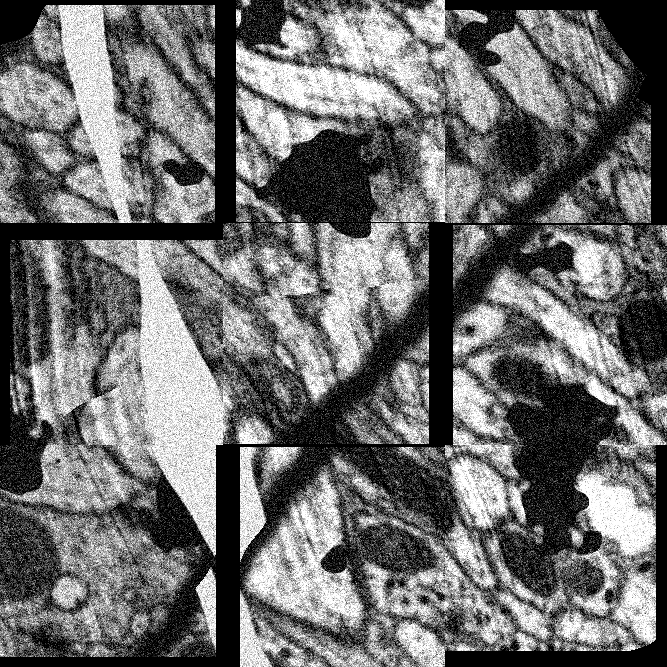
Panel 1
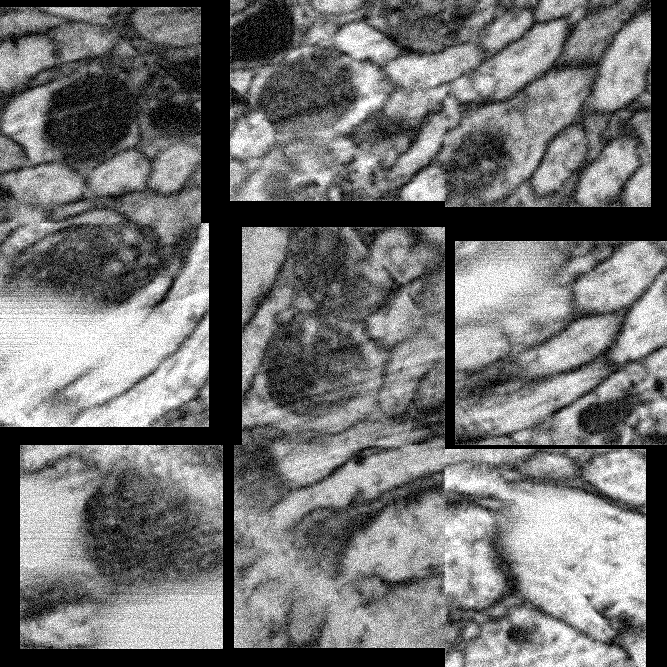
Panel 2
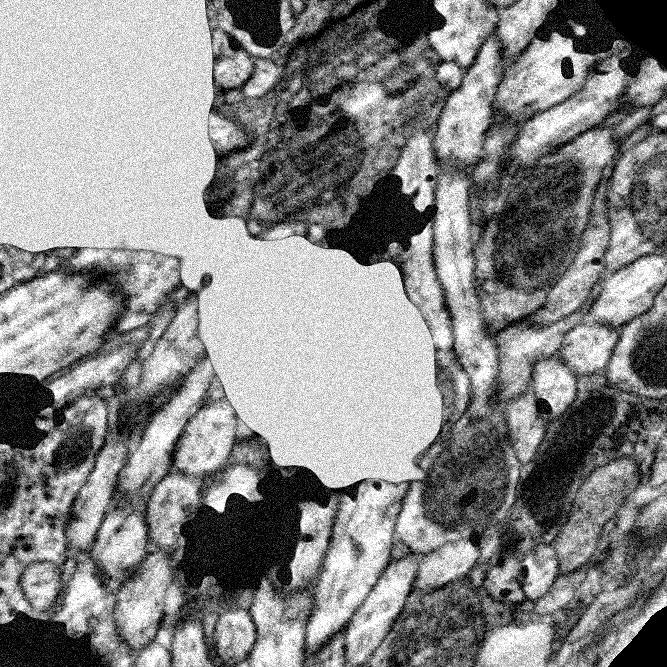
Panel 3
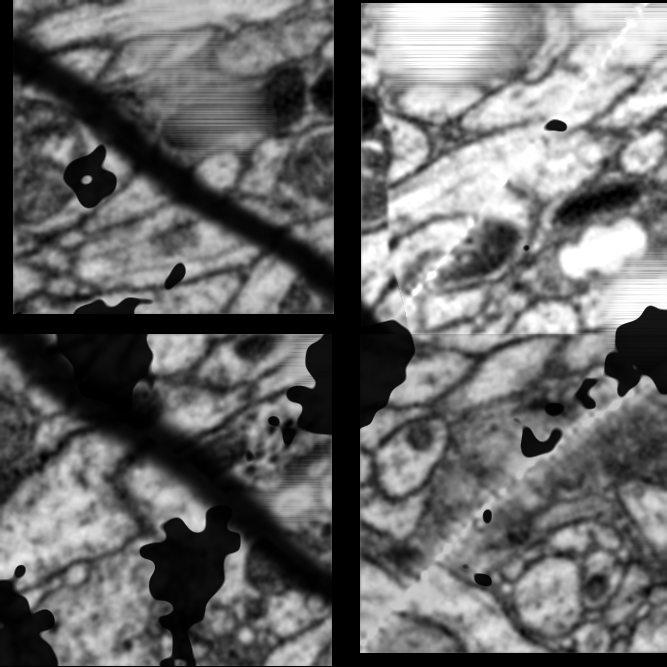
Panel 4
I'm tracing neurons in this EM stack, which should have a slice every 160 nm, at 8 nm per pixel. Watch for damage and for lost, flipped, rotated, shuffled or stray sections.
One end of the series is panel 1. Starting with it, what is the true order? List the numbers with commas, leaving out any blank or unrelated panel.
1, 4, 3, 2

